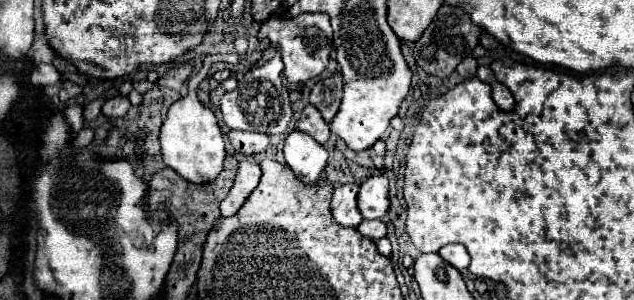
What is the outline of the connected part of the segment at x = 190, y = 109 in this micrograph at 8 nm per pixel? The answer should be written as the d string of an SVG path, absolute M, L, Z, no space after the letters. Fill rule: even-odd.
M238 53L207 55L201 70L189 81L188 96L170 106L168 116L166 116L166 120L160 128L160 146L162 146L164 164L168 168L176 170L184 180L194 182L194 184L214 180L220 174L222 162L224 162L224 156L226 156L224 138L222 138L218 120L216 120L214 112L198 100L196 94L197 87L207 77L207 70L213 63L219 61L237 64L241 61L241 58Z

